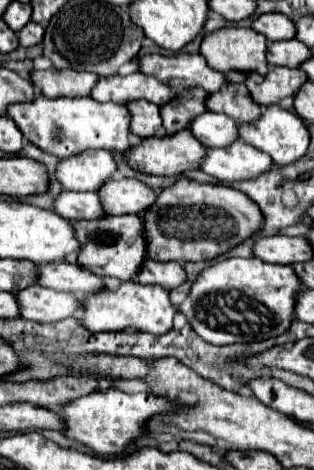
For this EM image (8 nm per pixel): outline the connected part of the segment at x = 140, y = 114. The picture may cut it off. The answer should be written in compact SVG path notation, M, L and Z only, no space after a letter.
M131 102L127 104L129 112L131 112L131 132L139 138L163 138L167 136L167 132L163 130L163 122L161 122L161 114L159 114L159 106L155 106L153 102Z

